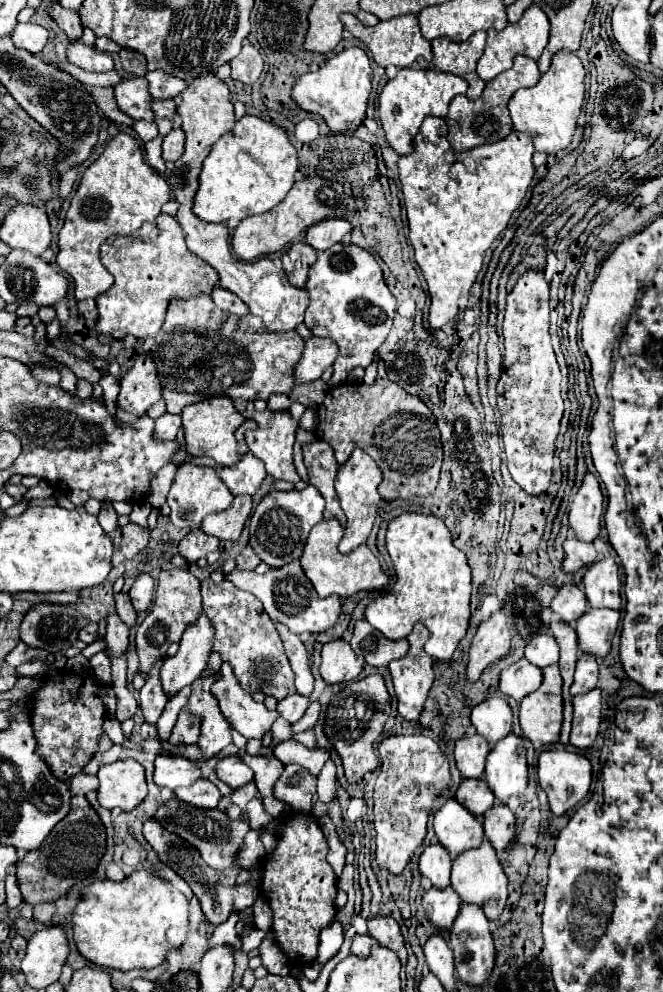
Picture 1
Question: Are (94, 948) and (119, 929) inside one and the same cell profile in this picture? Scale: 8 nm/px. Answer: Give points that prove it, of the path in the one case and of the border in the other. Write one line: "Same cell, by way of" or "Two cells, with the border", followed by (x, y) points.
Same cell, by way of (107, 941)

